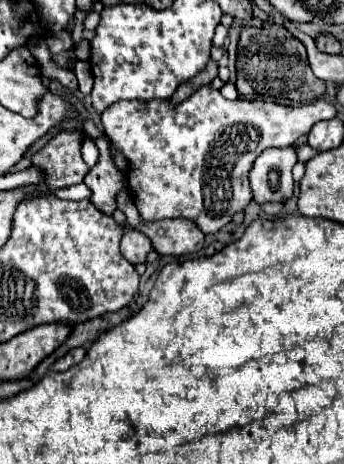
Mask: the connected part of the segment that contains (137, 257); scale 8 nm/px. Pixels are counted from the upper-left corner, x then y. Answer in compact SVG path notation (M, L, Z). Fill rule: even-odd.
M126 229L120 243L120 251L132 265L146 263L146 257L152 251L152 241L136 229Z

